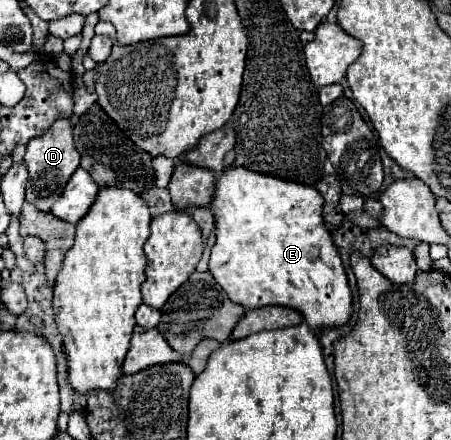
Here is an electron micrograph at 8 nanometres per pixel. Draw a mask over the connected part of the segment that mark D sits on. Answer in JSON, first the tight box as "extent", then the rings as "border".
{"extent":[25,119,81,213],"border":[[[65,119],[55,121],[45,135],[31,139],[27,143],[27,153],[25,153],[25,165],[29,171],[25,201],[35,205],[43,213],[49,213],[53,201],[59,197],[59,193],[67,185],[73,171],[79,167],[79,159],[81,157],[73,145],[73,129],[71,129],[69,121],[65,121]]]}

